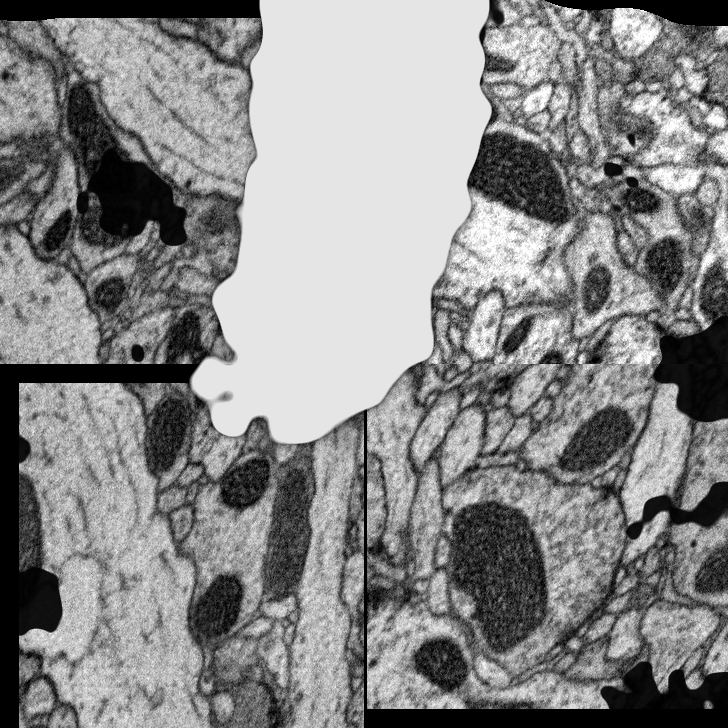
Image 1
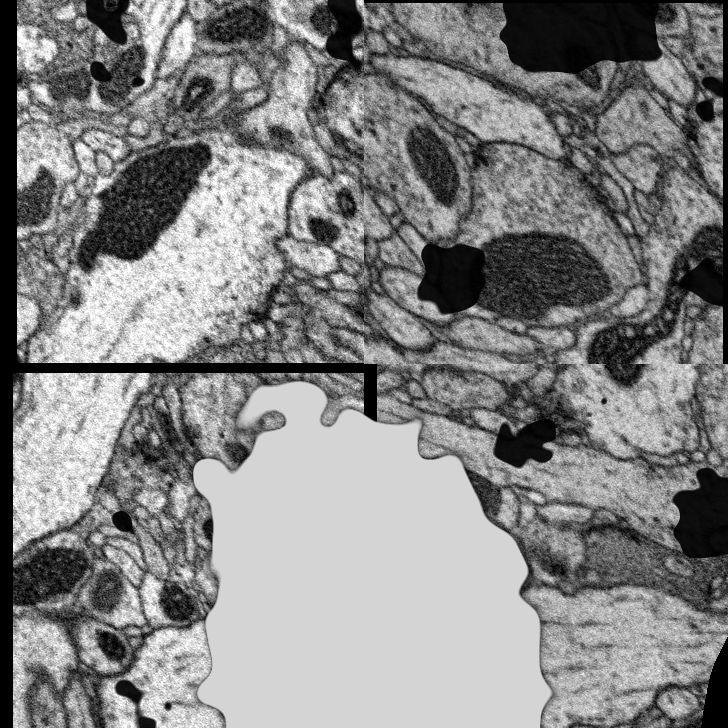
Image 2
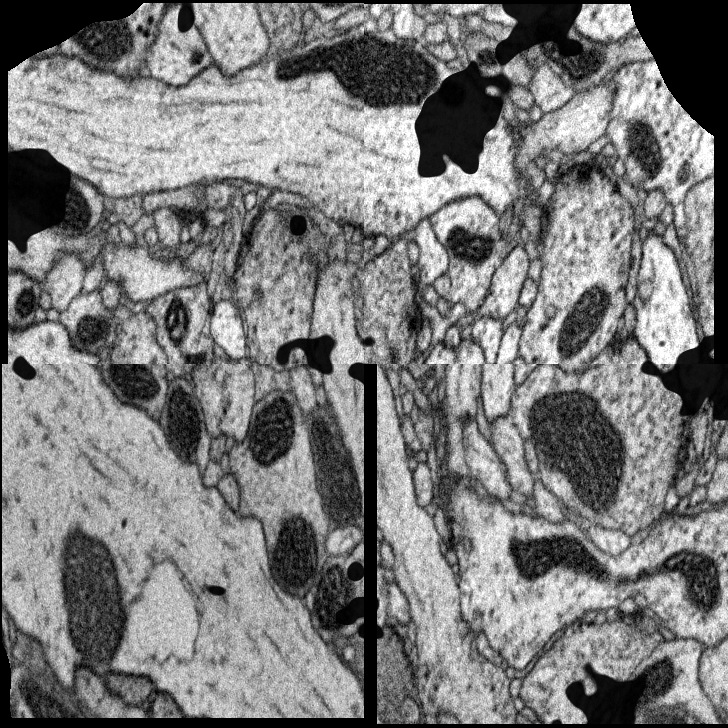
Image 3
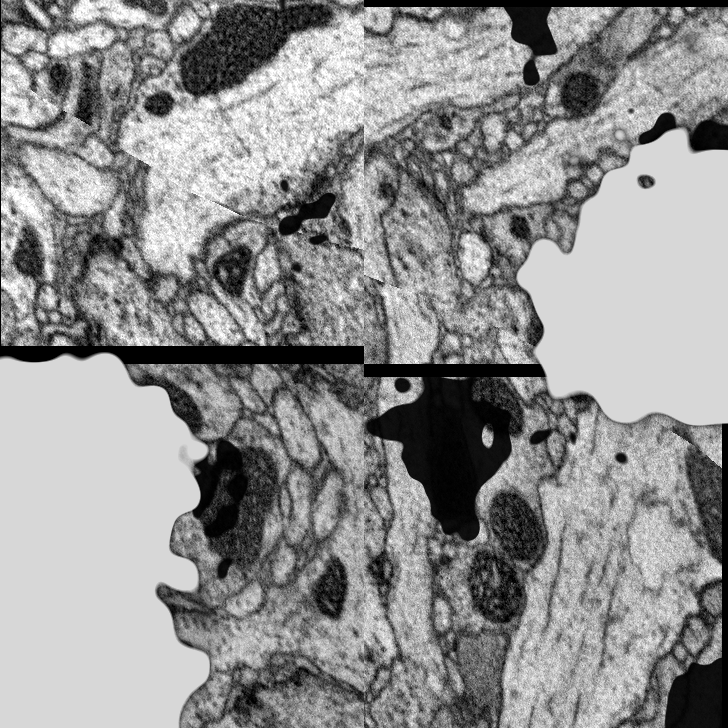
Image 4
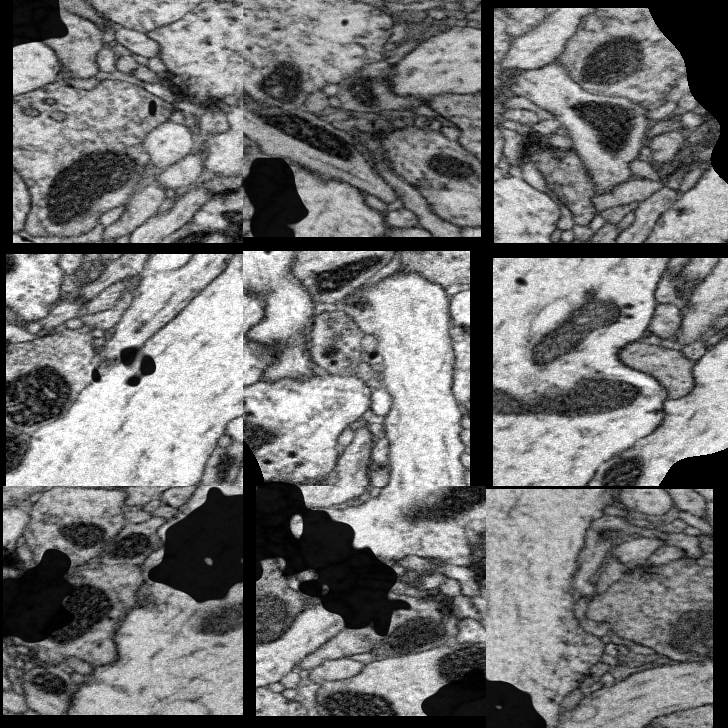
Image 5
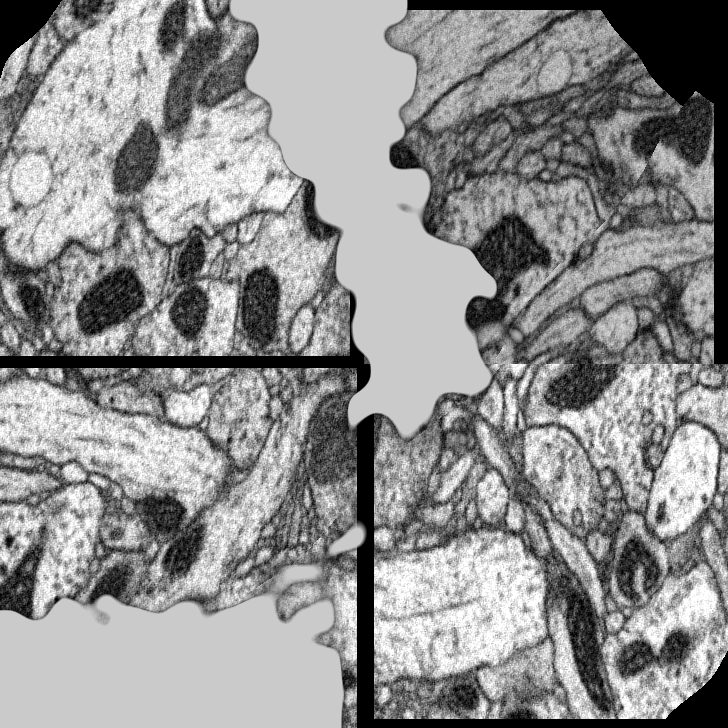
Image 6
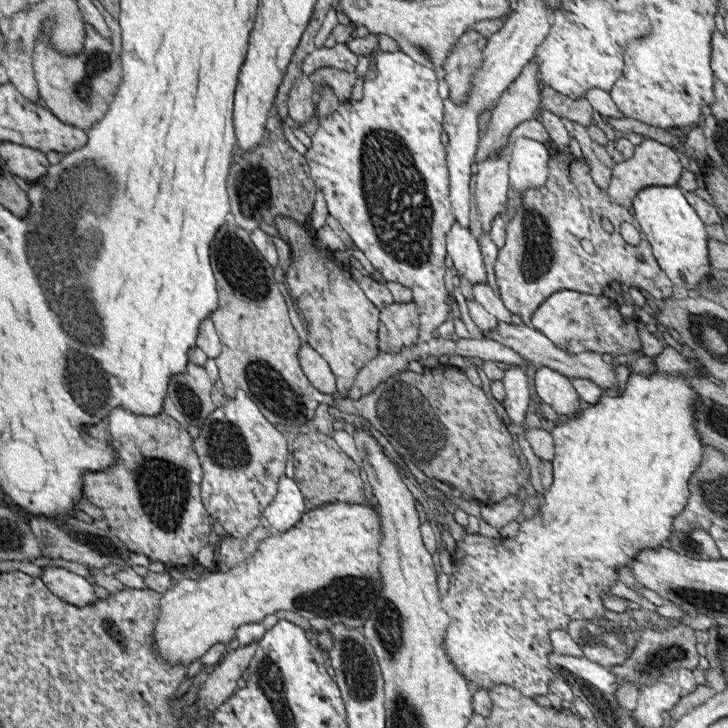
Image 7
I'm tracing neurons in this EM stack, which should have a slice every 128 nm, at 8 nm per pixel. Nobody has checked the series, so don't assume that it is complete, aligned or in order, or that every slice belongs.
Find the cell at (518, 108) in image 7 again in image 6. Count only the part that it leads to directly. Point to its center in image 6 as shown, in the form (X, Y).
(642, 281)

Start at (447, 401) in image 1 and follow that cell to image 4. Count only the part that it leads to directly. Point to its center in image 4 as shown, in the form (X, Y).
(345, 610)

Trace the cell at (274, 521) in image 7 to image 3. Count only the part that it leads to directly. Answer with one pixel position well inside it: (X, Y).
(226, 329)

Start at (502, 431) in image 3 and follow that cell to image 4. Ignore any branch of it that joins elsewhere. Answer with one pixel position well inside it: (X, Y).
(299, 483)

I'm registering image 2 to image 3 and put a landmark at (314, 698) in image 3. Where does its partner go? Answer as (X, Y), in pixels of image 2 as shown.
(618, 618)

